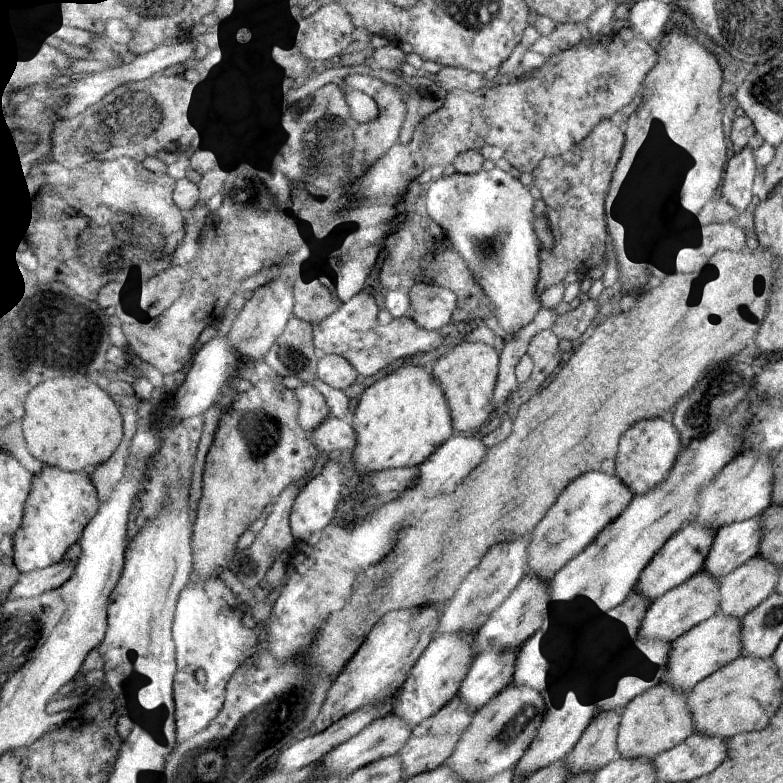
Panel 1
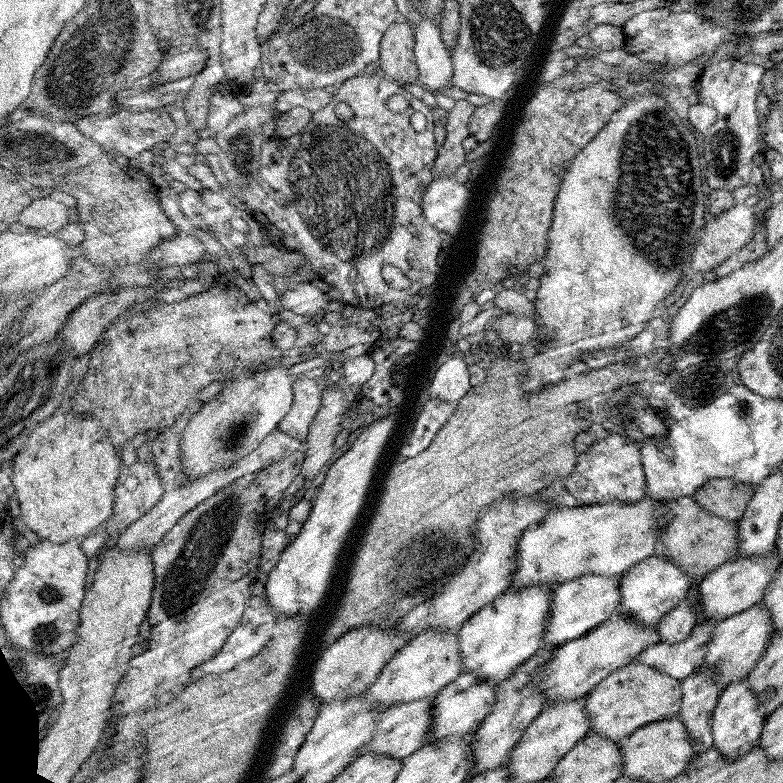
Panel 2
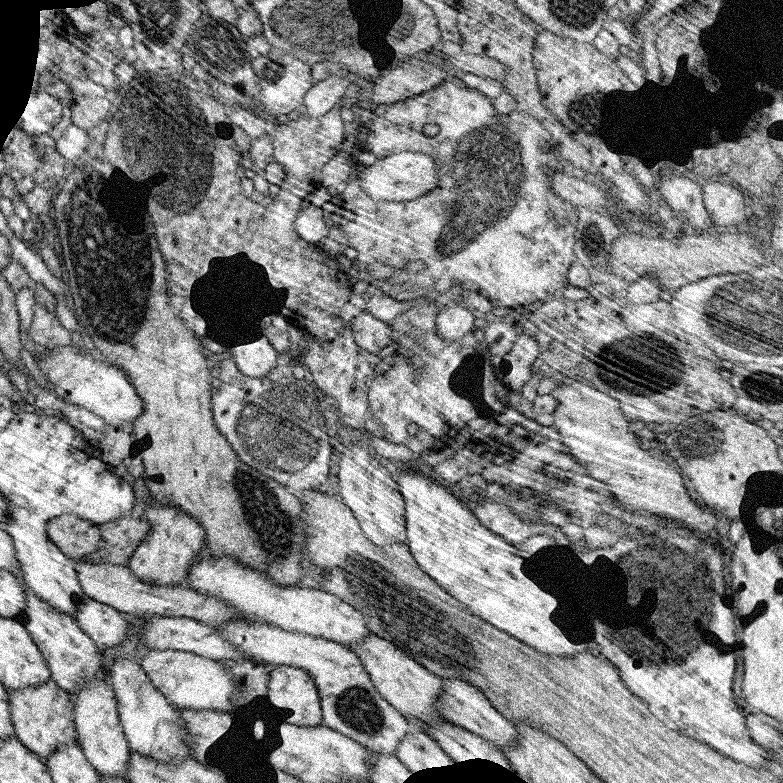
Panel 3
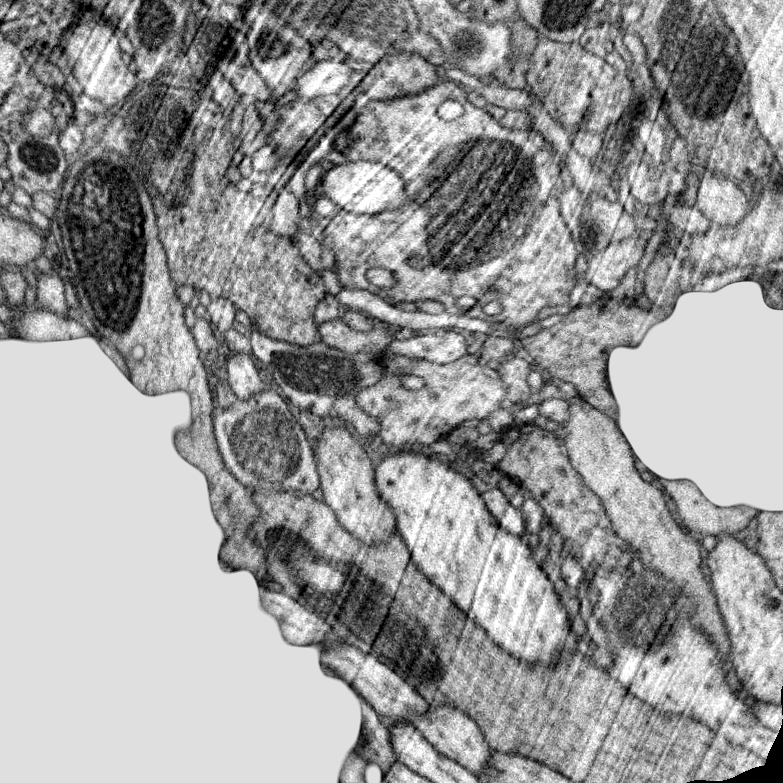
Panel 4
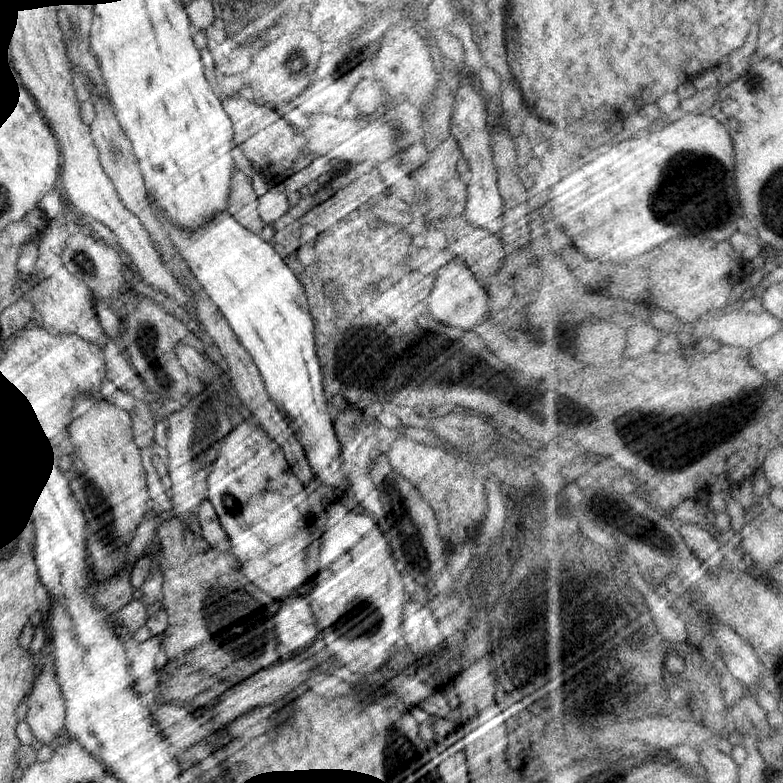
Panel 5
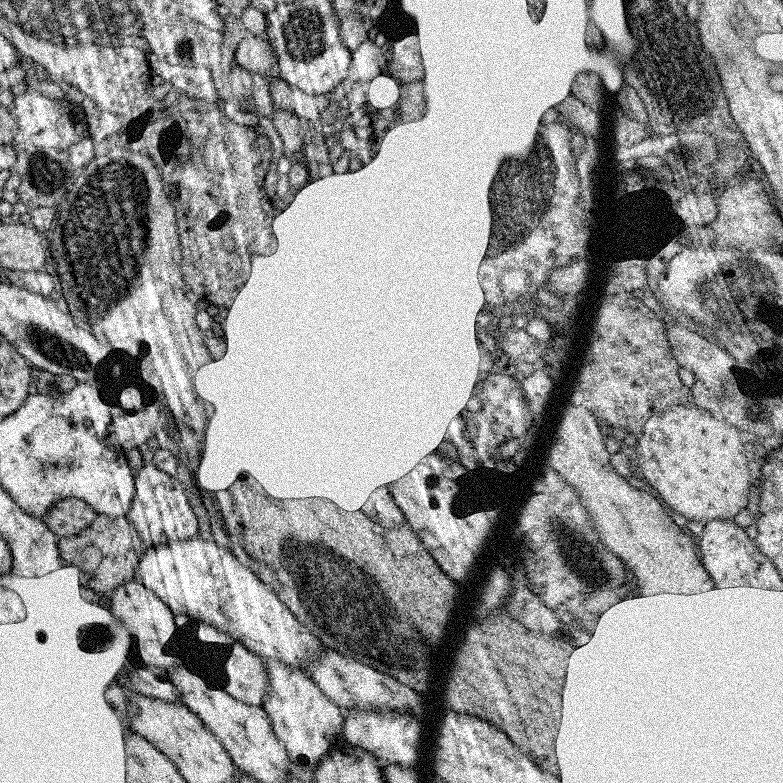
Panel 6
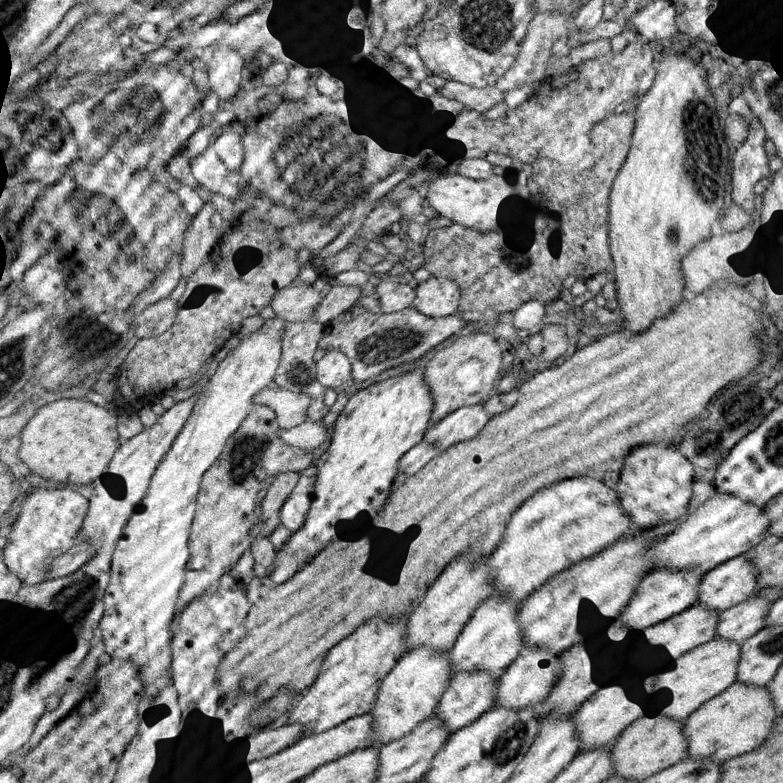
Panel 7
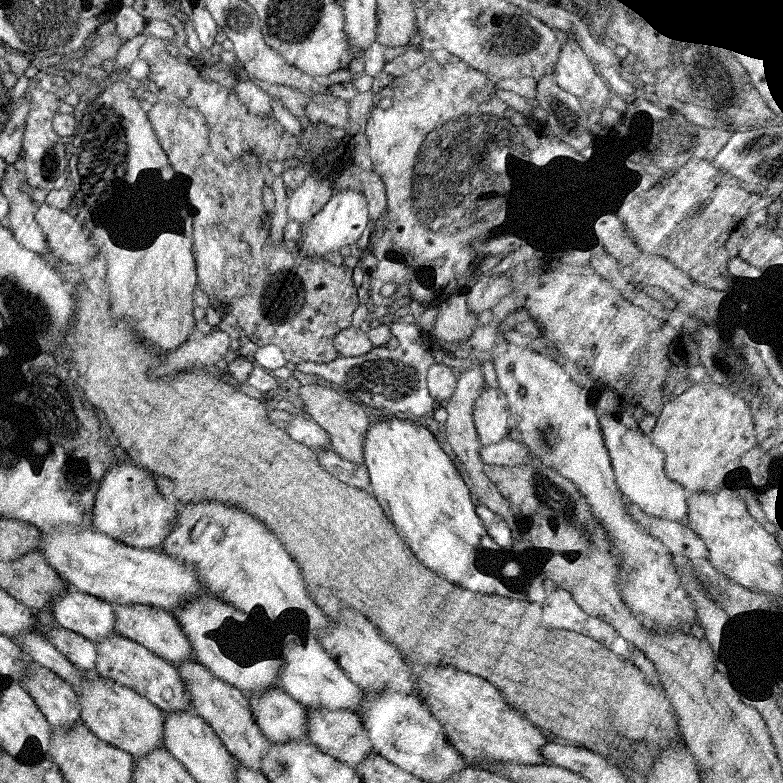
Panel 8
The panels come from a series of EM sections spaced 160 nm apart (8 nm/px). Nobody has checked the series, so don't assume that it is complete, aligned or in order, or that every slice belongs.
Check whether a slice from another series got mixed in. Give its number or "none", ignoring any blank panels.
5

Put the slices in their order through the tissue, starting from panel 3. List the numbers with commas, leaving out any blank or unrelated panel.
3, 4, 6, 2, 8, 7, 1

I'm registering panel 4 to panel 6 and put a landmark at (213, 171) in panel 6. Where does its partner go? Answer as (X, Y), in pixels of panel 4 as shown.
(190, 148)

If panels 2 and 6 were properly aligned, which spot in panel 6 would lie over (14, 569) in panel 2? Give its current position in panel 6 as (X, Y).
(767, 540)

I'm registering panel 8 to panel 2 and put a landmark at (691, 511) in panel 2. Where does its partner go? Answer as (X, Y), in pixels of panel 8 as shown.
(59, 562)

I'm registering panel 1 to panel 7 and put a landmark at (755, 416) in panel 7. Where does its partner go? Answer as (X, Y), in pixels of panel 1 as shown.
(742, 390)

